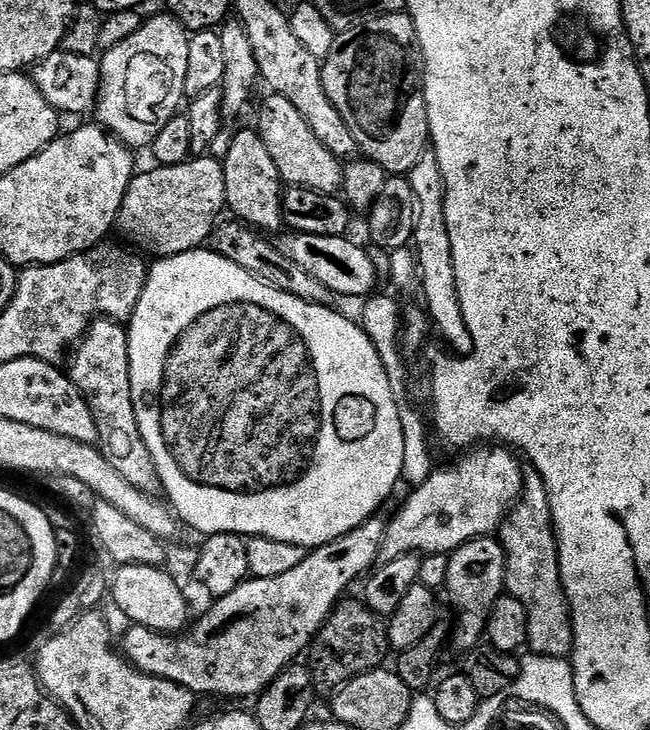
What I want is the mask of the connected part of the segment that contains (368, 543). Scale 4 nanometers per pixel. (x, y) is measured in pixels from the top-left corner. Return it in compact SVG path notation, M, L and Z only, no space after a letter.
M370 519L350 530L350 534L311 549L301 564L278 578L243 580L230 594L213 599L200 621L179 634L155 632L141 624L132 624L124 632L124 641L121 644L119 641L119 651L142 674L174 682L200 698L259 697L285 668L309 651L320 627L347 593L344 591L356 579L359 581L373 571L380 560L385 525L383 519Z

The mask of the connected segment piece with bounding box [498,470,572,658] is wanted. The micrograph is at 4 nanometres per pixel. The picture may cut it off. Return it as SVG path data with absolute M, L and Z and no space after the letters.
M535 470L524 473L524 490L510 513L510 519L498 529L498 539L504 545L504 557L508 559L508 569L504 575L507 595L518 598L526 610L528 619L527 647L538 656L559 656L568 658L572 655L572 610L560 581L560 549L556 546L556 532L552 529L552 515L548 491L542 478Z

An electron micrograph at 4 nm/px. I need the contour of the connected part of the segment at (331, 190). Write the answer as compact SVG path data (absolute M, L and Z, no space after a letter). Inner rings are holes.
M275 94L265 95L264 105L260 108L260 125L258 131L262 142L266 142L266 150L270 150L270 158L274 158L274 166L278 166L278 174L285 185L298 188L309 188L327 196L335 196L344 187L344 164L318 138L314 138L314 130L306 126L306 118L298 114L297 108L286 98Z

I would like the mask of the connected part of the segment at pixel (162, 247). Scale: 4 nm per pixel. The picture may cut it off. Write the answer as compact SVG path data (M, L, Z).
M205 154L191 157L186 163L179 163L178 166L157 165L153 169L144 174L137 173L128 184L117 216L117 231L120 230L121 234L134 244L133 247L142 248L154 254L153 257L156 258L177 256L199 249L211 239L212 231L221 219L220 214L223 214L227 207L223 161Z

